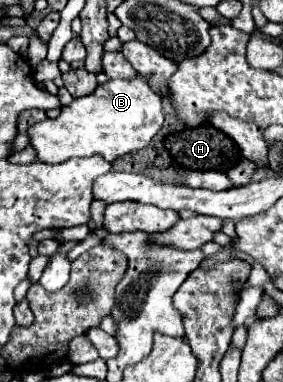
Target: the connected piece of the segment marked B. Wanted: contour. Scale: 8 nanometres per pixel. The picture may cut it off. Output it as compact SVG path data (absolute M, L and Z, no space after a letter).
M138 76L134 80L110 80L100 84L92 94L74 98L68 106L62 106L58 118L36 122L26 132L38 162L60 164L68 158L86 158L92 154L100 154L104 160L112 162L118 156L148 146L162 128L162 122L164 112L160 96L148 86L148 78Z

